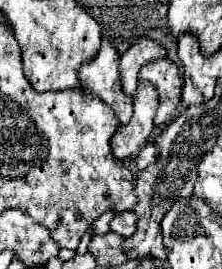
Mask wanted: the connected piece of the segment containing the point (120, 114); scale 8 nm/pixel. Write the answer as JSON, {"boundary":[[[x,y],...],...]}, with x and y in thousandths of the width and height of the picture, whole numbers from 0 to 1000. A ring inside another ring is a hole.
{"boundary":[[[464,152],[446,204],[410,234],[383,234],[365,249],[356,286],[383,346],[428,353],[482,390],[500,390],[545,465],[572,465],[599,428],[599,361],[572,361],[563,346],[545,346],[527,227],[536,227],[536,204],[518,175]]]}

